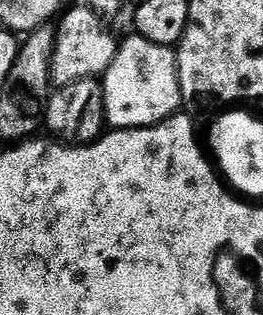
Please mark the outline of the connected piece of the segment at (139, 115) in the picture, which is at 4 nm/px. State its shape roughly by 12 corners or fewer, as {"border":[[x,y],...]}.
{"border":[[120,46],[103,86],[106,122],[128,131],[180,114],[175,51]]}

